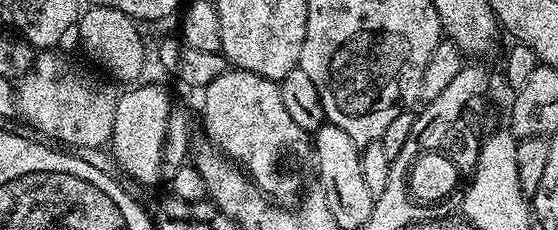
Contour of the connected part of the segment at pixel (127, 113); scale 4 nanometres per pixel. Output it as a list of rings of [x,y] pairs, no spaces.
[[[140,83],[138,86],[128,87],[125,91],[120,95],[119,101],[117,102],[117,114],[113,118],[113,130],[111,131],[111,139],[109,141],[109,149],[111,148],[111,152],[115,155],[115,160],[119,163],[119,168],[124,172],[125,175],[128,176],[131,180],[136,180],[139,184],[163,184],[166,185],[173,178],[173,174],[177,174],[177,170],[181,170],[181,166],[183,164],[188,163],[189,160],[189,152],[187,156],[187,116],[183,113],[183,108],[178,104],[177,101],[171,100],[171,96],[166,92],[165,89],[162,88],[159,84],[143,84]]]

